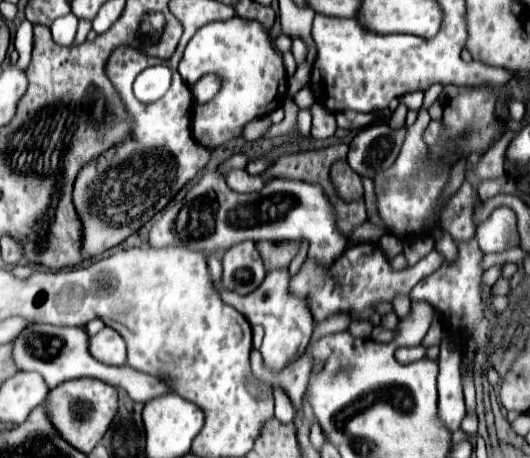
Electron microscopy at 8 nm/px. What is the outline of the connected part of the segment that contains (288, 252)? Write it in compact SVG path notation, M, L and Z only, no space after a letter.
M284 240L284 242L256 242L258 252L262 254L262 262L266 272L284 270L290 266L292 258L302 248L300 240Z

